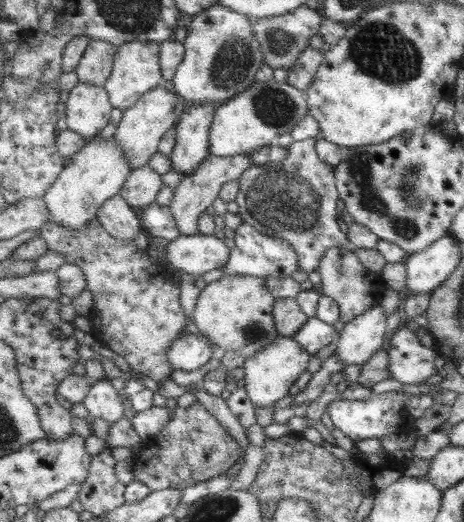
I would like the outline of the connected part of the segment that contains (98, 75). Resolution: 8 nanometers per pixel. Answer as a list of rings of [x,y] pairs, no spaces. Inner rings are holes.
[[[91,39],[91,44],[76,69],[79,82],[105,86],[114,73],[119,48],[113,43]]]

